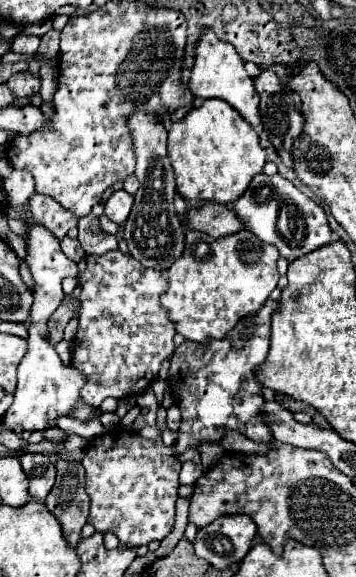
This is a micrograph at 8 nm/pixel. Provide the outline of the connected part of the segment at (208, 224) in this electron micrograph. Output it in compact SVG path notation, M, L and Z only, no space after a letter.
M205 203L203 209L189 209L189 221L185 223L187 229L203 231L211 237L225 237L231 233L237 233L239 229L245 229L245 225L237 219L237 213L231 205L221 203Z

